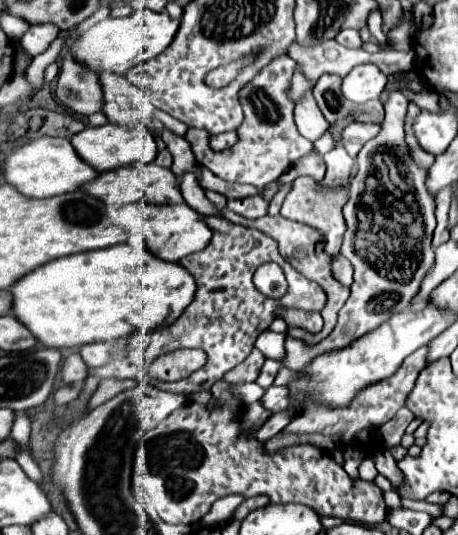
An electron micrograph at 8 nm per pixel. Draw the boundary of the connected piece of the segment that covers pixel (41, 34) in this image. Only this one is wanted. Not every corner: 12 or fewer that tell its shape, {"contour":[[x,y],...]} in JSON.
{"contour":[[54,23],[30,25],[20,45],[30,55],[40,55],[58,37]]}

